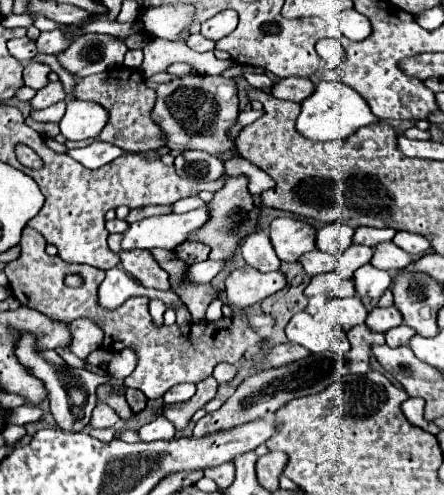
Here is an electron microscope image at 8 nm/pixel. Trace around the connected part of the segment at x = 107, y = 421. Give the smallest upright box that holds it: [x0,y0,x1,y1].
[90,403,120,429]

